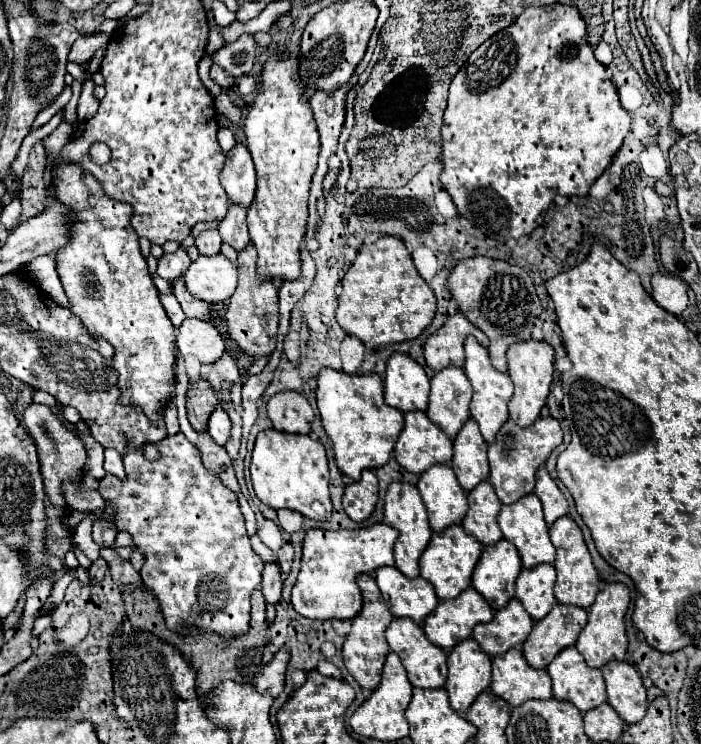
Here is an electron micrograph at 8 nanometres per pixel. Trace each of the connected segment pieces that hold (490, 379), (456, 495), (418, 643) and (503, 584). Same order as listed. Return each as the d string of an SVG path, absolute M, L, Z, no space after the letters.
M469 335L465 339L465 371L467 371L467 377L473 385L473 401L471 401L471 417L479 423L481 427L481 435L487 443L491 443L495 439L495 433L499 431L499 427L509 419L509 411L507 411L507 403L513 395L513 383L509 379L507 373L501 373L497 371L493 365L491 365L491 359L489 359L489 351L481 347L481 343Z
M431 465L427 471L419 475L417 489L421 493L421 499L425 503L429 525L433 531L443 531L451 523L461 523L463 515L467 513L467 493L459 487L459 481L449 465Z
M393 619L385 631L387 643L391 647L393 653L399 655L403 667L407 669L407 677L415 687L421 689L437 689L445 685L445 677L447 677L447 653L433 645L427 635L423 633L421 625L411 623L411 619Z
M501 539L495 547L483 547L473 571L473 587L487 599L491 609L501 609L515 597L515 579L521 571L521 559L515 545Z

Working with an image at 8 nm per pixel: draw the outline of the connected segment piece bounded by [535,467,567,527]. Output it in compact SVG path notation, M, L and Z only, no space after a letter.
M541 467L537 471L537 485L535 485L535 495L541 499L543 503L543 513L545 513L545 521L551 527L551 523L563 515L567 515L567 501L563 491L557 487L557 483L551 479L549 471L545 467Z

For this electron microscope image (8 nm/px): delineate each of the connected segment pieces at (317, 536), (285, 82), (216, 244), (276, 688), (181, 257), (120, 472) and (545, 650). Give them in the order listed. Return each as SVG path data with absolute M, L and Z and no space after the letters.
M375 523L363 529L345 529L345 531L323 531L309 529L303 541L303 559L297 583L293 587L291 605L293 609L309 619L353 619L361 611L361 591L355 583L357 573L373 573L377 567L393 565L393 543L397 541L395 527L387 523Z
M271 55L261 75L261 91L247 111L243 129L257 171L257 193L247 211L251 243L257 249L257 279L287 281L301 275L299 247L305 241L307 197L311 177L317 169L319 133L309 103L301 101L303 87L293 81L297 55Z
M211 229L211 231L203 231L203 233L197 237L195 245L197 245L197 249L199 249L201 255L211 257L211 255L217 255L217 253L219 253L221 237L219 237L219 233L217 233L215 229Z
M279 649L273 657L273 661L263 669L263 673L257 679L255 689L261 695L271 695L277 697L283 691L283 683L285 683L285 669L289 663L289 653L287 649Z
M177 249L175 253L171 255L163 255L159 259L159 267L157 267L157 275L163 277L165 281L175 281L179 279L191 265L191 259L187 257L187 251L185 249Z
M105 449L105 471L115 475L117 479L125 479L125 469L123 469L123 461L121 455L113 449Z
M555 603L547 619L539 619L523 643L523 655L531 667L545 669L551 659L569 645L575 645L579 631L587 623L587 611L575 605Z

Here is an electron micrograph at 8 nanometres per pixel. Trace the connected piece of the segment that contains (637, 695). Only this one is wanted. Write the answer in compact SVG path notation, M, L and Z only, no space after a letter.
M611 661L601 667L607 683L607 701L625 723L637 723L645 717L647 695L645 685L629 661Z

